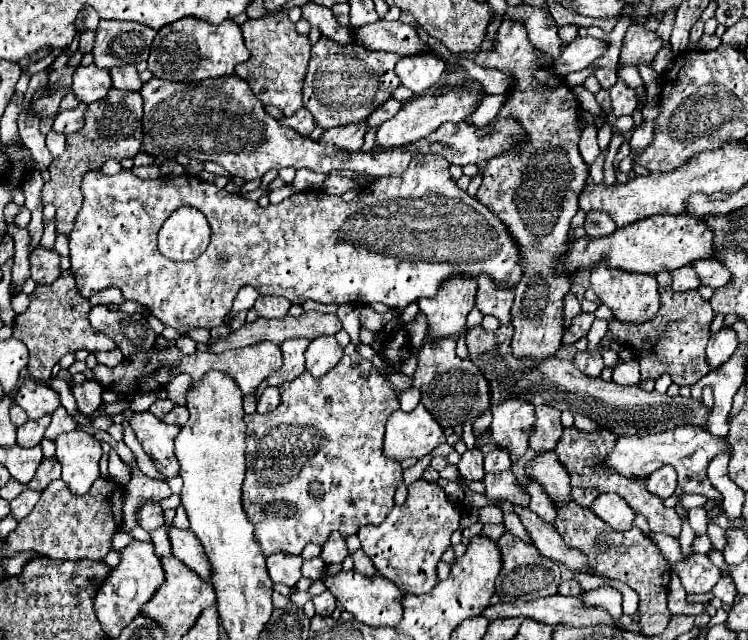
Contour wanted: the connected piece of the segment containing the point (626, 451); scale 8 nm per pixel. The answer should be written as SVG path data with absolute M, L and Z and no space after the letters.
M679 425L675 429L657 433L657 435L641 435L641 437L621 437L619 443L615 443L611 455L607 455L607 467L613 467L615 471L619 471L621 475L627 477L645 477L651 475L655 469L659 469L661 465L671 463L677 473L679 473L679 487L687 494L702 494L708 498L719 501L719 505L711 511L711 519L709 521L706 534L710 538L713 548L723 551L727 541L725 539L725 531L713 523L713 518L717 516L722 509L723 496L713 487L707 478L707 465L709 461L715 457L715 453L721 451L731 451L731 443L721 437L711 435L707 429L703 427L693 427L693 425Z

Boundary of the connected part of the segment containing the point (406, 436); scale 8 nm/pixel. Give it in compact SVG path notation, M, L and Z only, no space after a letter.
M419 405L411 413L395 411L391 415L385 431L383 455L395 461L407 457L421 459L441 443L445 443L443 427L423 405Z

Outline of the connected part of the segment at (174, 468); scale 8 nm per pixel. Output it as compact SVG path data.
M149 411L135 413L129 421L131 429L135 431L143 451L153 459L159 473L165 477L177 477L179 475L179 461L173 453L173 441L175 435L179 435L179 425L169 425Z

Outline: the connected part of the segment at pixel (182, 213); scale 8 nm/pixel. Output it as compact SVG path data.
M195 207L175 209L159 229L159 251L173 261L197 259L211 241L207 217Z

